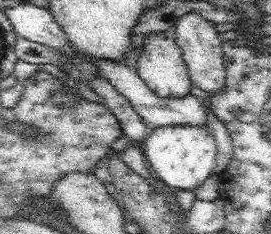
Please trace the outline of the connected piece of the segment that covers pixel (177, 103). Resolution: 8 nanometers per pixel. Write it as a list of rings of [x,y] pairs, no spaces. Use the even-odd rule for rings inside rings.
[[[106,58],[95,60],[96,69],[99,77],[105,78],[115,89],[125,96],[129,103],[133,105],[137,114],[143,118],[143,122],[151,129],[161,126],[175,126],[182,124],[183,126],[207,126],[207,115],[205,115],[205,107],[201,103],[201,99],[195,95],[187,94],[187,96],[179,96],[179,98],[165,97],[161,98],[155,94],[153,89],[146,86],[141,81],[135,67],[128,66],[123,62],[115,62]]]

